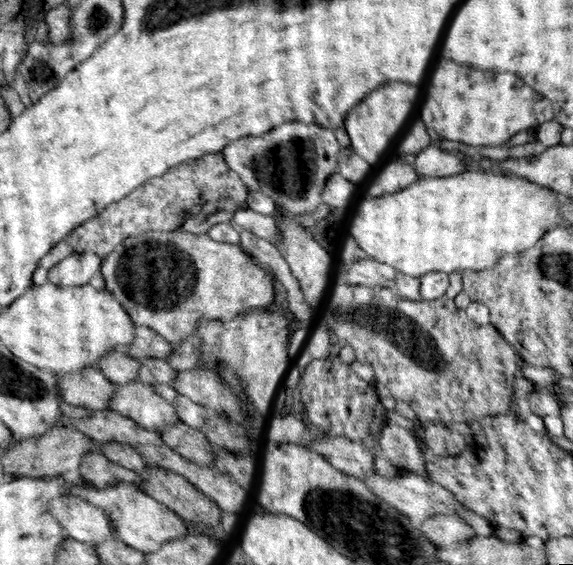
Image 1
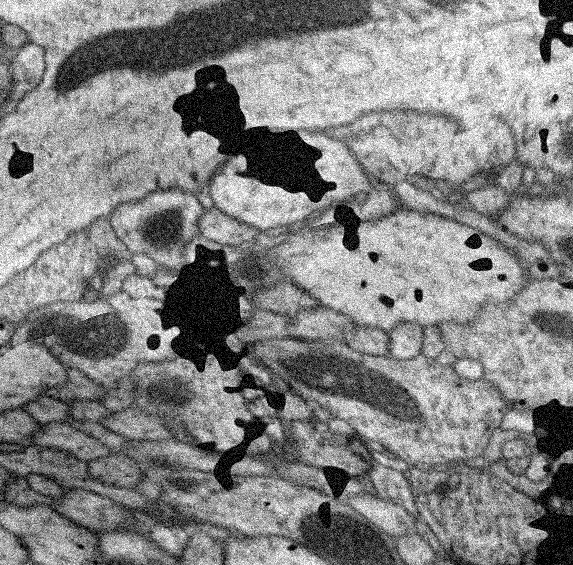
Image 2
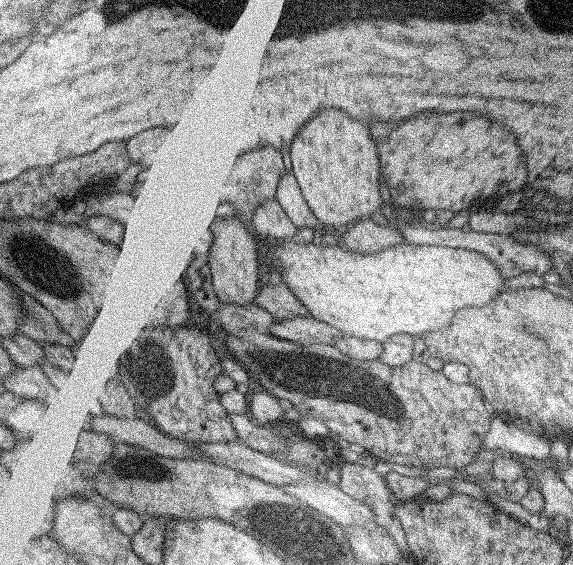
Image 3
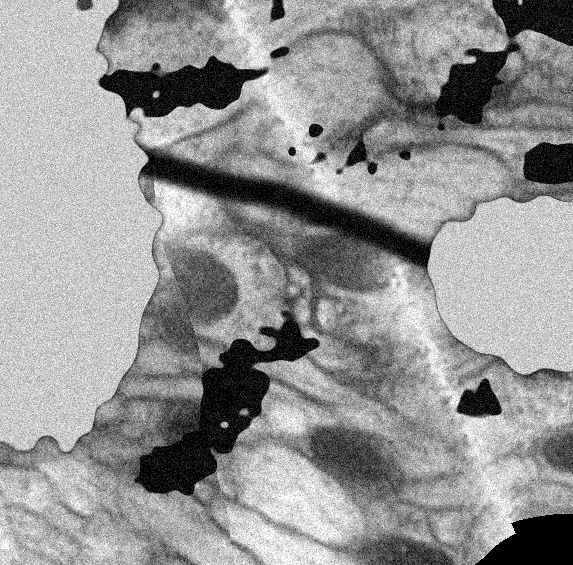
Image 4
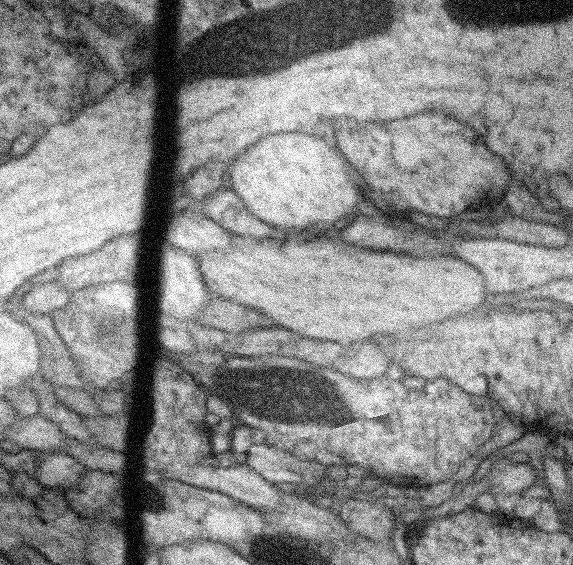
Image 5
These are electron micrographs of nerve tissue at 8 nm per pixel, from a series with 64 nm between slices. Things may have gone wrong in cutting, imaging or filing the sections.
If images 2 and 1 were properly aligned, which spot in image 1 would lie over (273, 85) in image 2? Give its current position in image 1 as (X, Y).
(393, 34)

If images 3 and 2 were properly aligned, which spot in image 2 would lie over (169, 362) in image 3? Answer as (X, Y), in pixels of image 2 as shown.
(187, 378)

